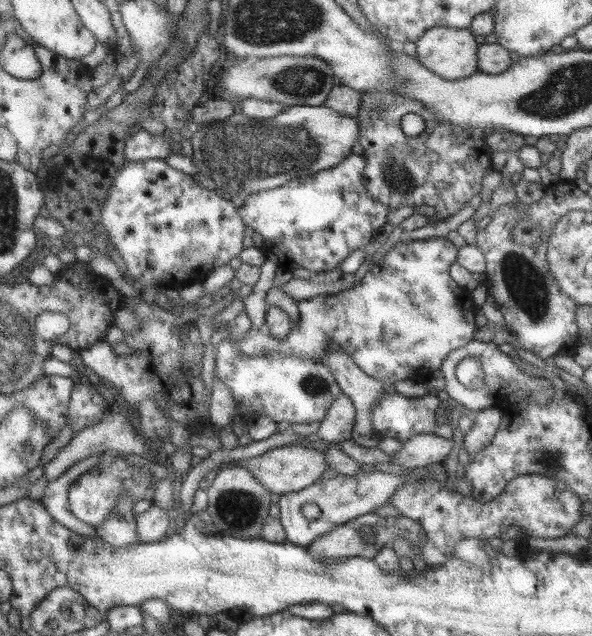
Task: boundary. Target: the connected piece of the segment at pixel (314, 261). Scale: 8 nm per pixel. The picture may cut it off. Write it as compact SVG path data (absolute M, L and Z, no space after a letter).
M350 153L344 160L314 174L292 178L282 186L266 191L244 196L243 206L238 208L240 217L248 231L256 231L268 242L268 248L278 256L282 262L290 260L296 267L307 269L309 272L330 271L338 268L354 250L364 248L384 227L391 214L390 207L372 199L366 193L363 183L363 170L366 159L363 155Z

